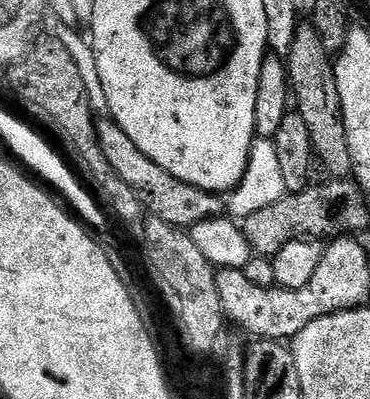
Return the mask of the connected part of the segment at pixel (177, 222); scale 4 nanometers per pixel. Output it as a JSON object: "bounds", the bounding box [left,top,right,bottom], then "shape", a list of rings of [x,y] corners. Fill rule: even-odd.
{"bounds":[97,118,225,230],"shape":[[[110,118],[100,119],[97,124],[101,150],[105,150],[105,158],[109,158],[109,166],[134,192],[139,196],[139,203],[143,205],[148,213],[152,212],[158,223],[167,224],[170,228],[180,230],[194,229],[196,224],[203,224],[207,220],[222,217],[225,212],[223,204],[214,192],[206,192],[197,186],[189,186],[189,182],[181,182],[181,178],[173,178],[161,166],[157,166],[133,142],[129,142],[129,134],[117,126],[117,122]]]}

